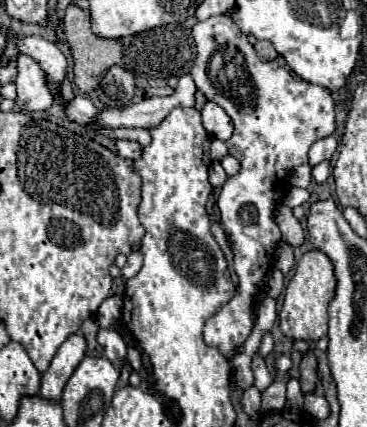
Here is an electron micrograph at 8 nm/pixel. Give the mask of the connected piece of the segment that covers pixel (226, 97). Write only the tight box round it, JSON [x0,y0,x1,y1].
[191,16,335,358]

